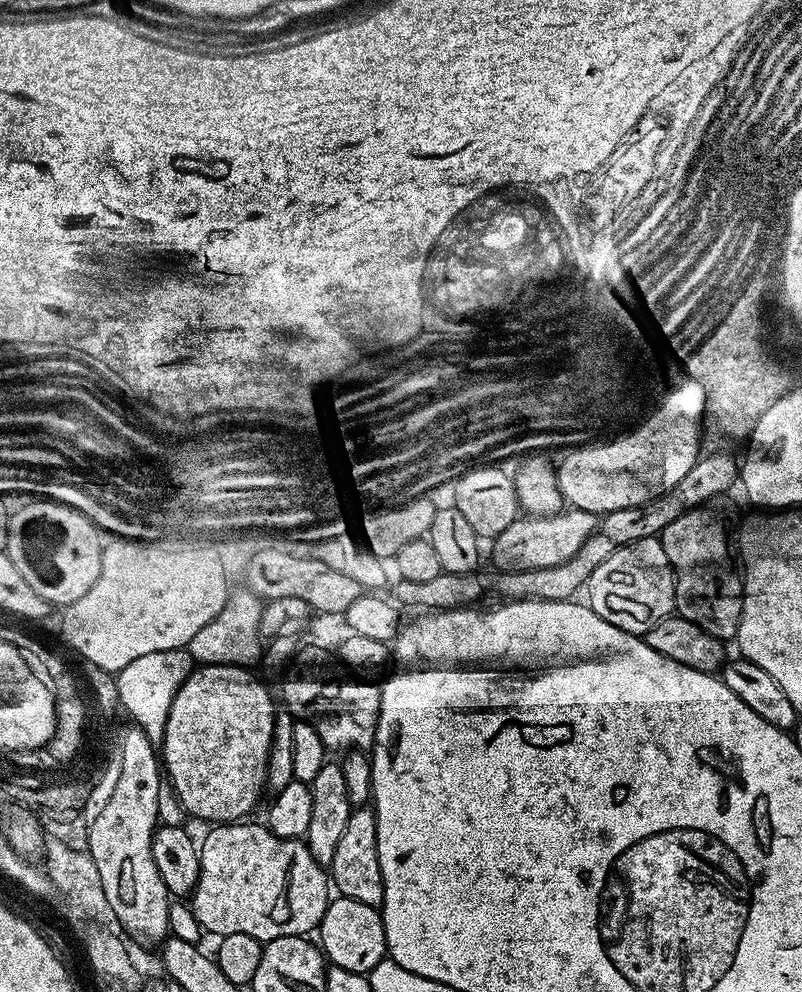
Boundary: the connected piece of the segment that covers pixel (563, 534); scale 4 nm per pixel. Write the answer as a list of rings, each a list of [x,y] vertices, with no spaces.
[[[574,507],[558,511],[552,516],[521,515],[491,541],[492,560],[496,563],[493,565],[502,572],[542,570],[545,566],[558,566],[582,550],[582,542],[594,534],[597,523],[597,513],[583,512]]]

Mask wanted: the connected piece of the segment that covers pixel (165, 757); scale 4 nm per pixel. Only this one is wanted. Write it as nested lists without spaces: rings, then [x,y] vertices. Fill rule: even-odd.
[[[206,664],[193,670],[185,678],[185,682],[177,694],[174,695],[169,717],[166,718],[164,741],[162,743],[162,768],[171,783],[173,791],[176,793],[177,799],[180,800],[182,808],[189,817],[197,816],[200,820],[212,820],[208,822],[243,821],[247,817],[244,815],[259,802],[260,791],[265,791],[268,778],[268,755],[272,749],[272,731],[274,730],[278,708],[277,705],[272,705],[272,696],[264,689],[263,682],[255,680],[248,671],[247,667],[238,664]]]

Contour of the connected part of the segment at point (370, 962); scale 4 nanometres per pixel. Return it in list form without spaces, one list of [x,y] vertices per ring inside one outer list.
[[[337,895],[331,901],[318,929],[319,947],[335,967],[351,972],[370,973],[378,962],[388,956],[388,943],[384,918],[380,908],[366,906],[366,902],[354,902]]]

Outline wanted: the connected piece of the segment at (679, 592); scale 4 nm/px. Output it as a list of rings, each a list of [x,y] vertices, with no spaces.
[[[701,506],[682,514],[682,518],[674,518],[659,537],[676,574],[676,612],[728,642],[740,625],[744,578],[732,516],[724,508],[712,507],[716,506]]]

